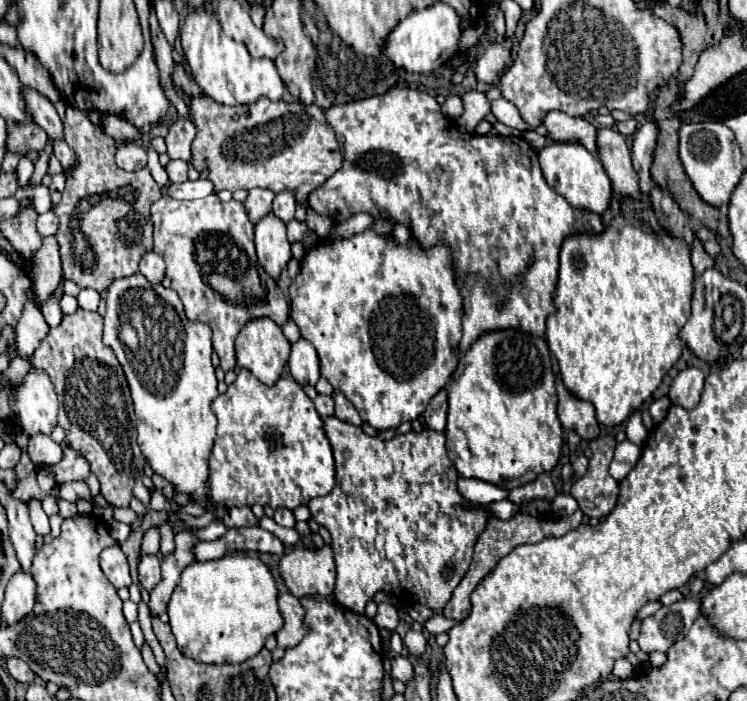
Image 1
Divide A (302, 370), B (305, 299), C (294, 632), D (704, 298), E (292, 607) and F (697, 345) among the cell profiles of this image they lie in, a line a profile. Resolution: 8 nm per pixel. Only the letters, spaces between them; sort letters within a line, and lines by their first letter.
A
B
C E
D F

